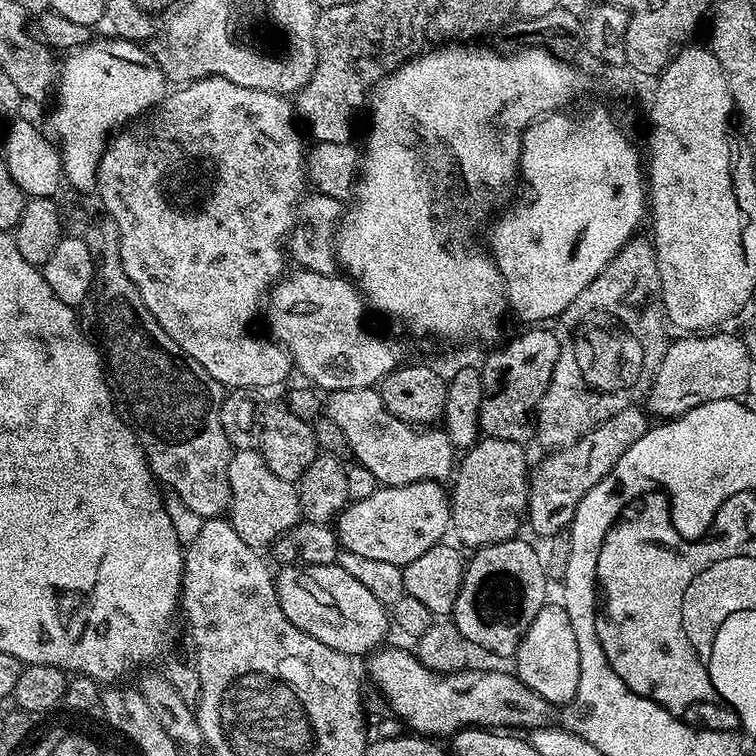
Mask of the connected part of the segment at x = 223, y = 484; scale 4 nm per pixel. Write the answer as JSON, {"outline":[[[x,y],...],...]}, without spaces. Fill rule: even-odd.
{"outline":[[[100,214],[97,220],[89,219],[82,238],[90,250],[96,273],[78,316],[85,333],[99,347],[108,386],[124,423],[130,425],[135,432],[148,460],[148,469],[165,489],[168,487],[172,491],[171,495],[175,499],[186,502],[186,506],[190,506],[190,510],[194,510],[194,514],[199,516],[223,517],[232,503],[228,467],[234,451],[220,421],[220,407],[226,395],[224,385],[210,378],[210,374],[206,374],[206,370],[202,370],[202,366],[198,366],[198,362],[194,362],[194,358],[190,358],[182,350],[182,346],[178,346],[178,342],[174,342],[174,338],[170,338],[166,330],[162,330],[162,326],[158,326],[154,314],[146,310],[134,282],[130,282],[124,272],[120,235],[114,218]]]}

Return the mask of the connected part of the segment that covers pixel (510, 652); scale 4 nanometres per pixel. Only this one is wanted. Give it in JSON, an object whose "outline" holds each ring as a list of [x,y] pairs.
{"outline":[[[520,539],[500,541],[475,549],[471,553],[462,578],[462,590],[458,590],[456,609],[451,614],[451,619],[458,626],[460,633],[468,639],[469,644],[479,651],[481,648],[482,651],[489,652],[492,656],[515,657],[530,622],[534,622],[538,610],[542,610],[542,606],[549,599],[550,582],[542,574],[542,565],[538,562],[536,549],[531,543],[527,544]]]}

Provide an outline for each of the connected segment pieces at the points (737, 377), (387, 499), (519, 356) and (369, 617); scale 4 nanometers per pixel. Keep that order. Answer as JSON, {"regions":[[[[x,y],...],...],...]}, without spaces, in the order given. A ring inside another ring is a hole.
{"regions":[[[[728,330],[715,334],[684,334],[681,340],[673,339],[669,343],[646,393],[646,408],[653,417],[675,418],[706,402],[743,397],[743,392],[752,384],[754,361],[743,339],[724,331]]],[[[419,480],[393,488],[380,486],[369,497],[351,501],[336,517],[336,539],[345,552],[403,566],[445,539],[444,531],[449,531],[452,519],[449,505],[449,493],[436,480]]],[[[540,327],[520,335],[494,351],[481,365],[483,400],[480,403],[480,431],[485,437],[527,443],[535,437],[535,408],[552,377],[560,349],[559,335]]],[[[339,563],[286,564],[279,571],[274,576],[278,606],[282,606],[282,614],[286,614],[286,618],[290,618],[290,622],[294,622],[298,630],[310,634],[310,638],[318,638],[318,642],[326,642],[330,650],[338,650],[353,658],[367,657],[387,641],[384,639],[388,636],[388,628],[390,629],[389,609],[378,602],[378,598],[374,598],[374,594],[370,594],[370,590],[366,590],[362,582],[357,582],[351,574],[346,574]]]]}

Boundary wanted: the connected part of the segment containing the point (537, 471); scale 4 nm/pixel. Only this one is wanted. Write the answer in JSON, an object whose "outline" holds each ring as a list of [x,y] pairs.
{"outline":[[[633,406],[606,418],[606,422],[590,430],[578,442],[549,451],[545,460],[535,462],[528,474],[526,520],[528,524],[532,523],[536,534],[549,536],[565,531],[571,525],[582,498],[586,498],[586,494],[590,494],[590,490],[610,474],[618,458],[622,458],[622,454],[626,454],[626,450],[630,450],[630,446],[634,446],[649,427],[649,413],[643,407]]]}

